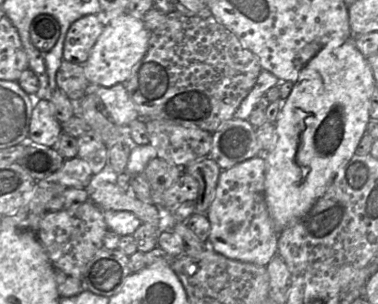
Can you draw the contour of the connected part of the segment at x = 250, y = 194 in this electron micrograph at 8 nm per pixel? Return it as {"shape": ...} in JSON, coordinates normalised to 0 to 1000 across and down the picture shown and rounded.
{"shape":[[[696,507],[587,559],[545,704],[556,734],[548,796],[563,822],[601,849],[685,875],[704,875],[735,826],[735,763],[701,658],[701,559]]]}

